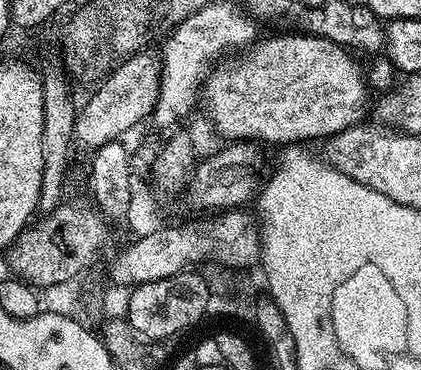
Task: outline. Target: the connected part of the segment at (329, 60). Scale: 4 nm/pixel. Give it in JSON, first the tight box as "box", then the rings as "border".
{"box":[207,33,371,145],"border":[[[301,33],[273,37],[265,42],[262,40],[248,50],[249,58],[239,62],[237,69],[225,69],[222,73],[210,72],[207,82],[209,113],[213,116],[218,131],[229,137],[225,139],[257,139],[279,143],[278,145],[313,143],[309,141],[316,137],[331,138],[339,131],[362,124],[366,120],[365,100],[371,97],[371,93],[367,88],[366,74],[362,67],[360,69],[357,66],[358,58],[346,46],[331,39]]]}

